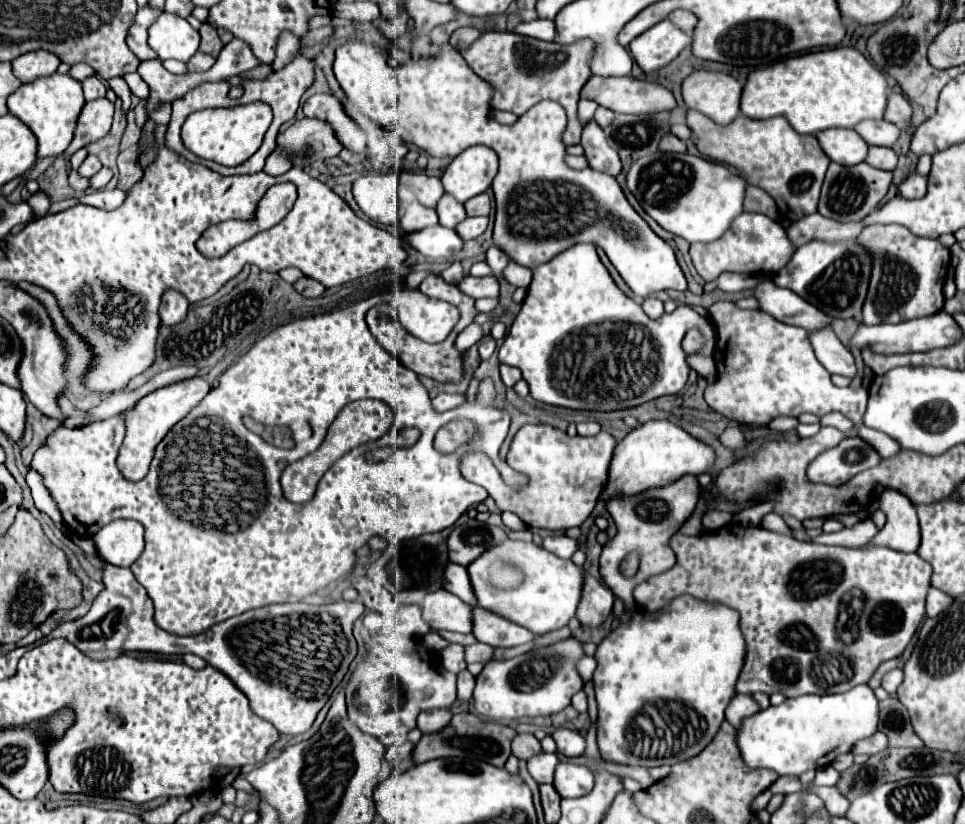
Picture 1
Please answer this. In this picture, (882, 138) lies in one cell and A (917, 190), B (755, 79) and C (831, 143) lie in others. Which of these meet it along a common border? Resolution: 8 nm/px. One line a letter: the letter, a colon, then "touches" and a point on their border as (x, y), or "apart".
A: apart
B: touches (868, 119)
C: touches (861, 137)

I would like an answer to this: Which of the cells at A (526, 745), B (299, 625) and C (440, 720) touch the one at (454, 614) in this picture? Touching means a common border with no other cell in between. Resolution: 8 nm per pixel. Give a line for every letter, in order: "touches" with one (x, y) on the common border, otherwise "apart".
A: apart
B: apart
C: apart

